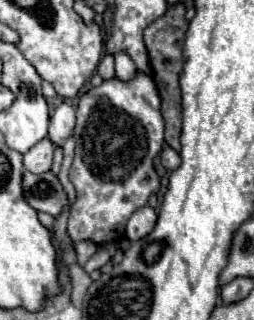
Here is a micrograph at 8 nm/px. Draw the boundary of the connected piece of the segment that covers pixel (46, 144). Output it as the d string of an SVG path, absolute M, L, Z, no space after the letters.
M44 138L24 154L24 168L32 174L44 174L52 166L52 154L54 144L50 144L50 140Z

